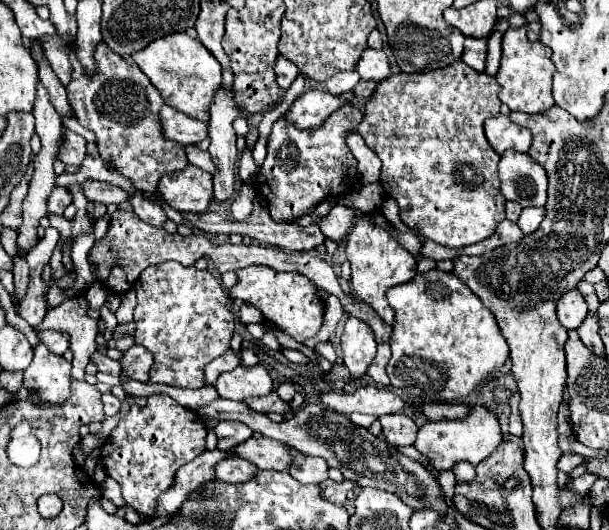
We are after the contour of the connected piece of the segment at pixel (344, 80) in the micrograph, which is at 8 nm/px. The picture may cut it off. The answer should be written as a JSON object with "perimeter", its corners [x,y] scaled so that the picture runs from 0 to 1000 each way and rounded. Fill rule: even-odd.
{"perimeter":[[[565,134],[565,138],[552,138],[552,145],[542,145],[535,153],[535,164],[539,164],[539,175],[558,179],[558,175],[578,172],[588,153],[591,153],[591,142],[585,134]]]}

